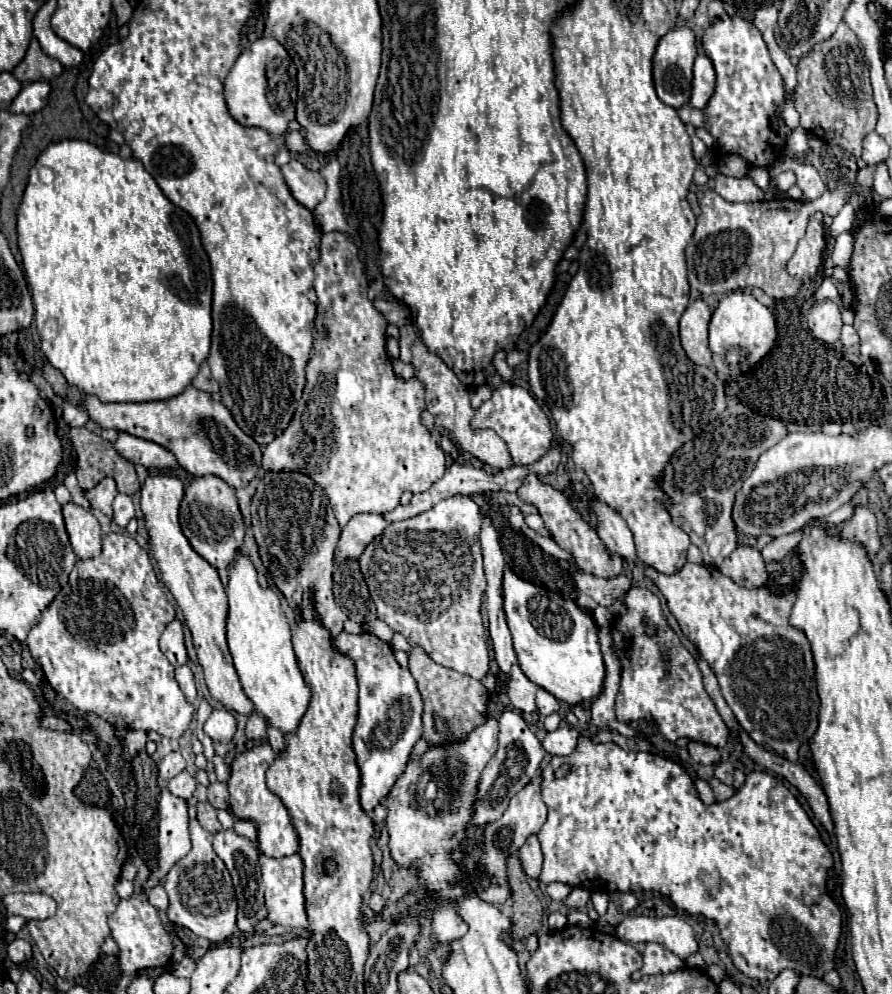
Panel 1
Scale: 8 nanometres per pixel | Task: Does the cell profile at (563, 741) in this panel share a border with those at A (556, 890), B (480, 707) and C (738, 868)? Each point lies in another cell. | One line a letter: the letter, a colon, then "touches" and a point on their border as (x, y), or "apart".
A: apart
B: apart
C: touches (572, 751)

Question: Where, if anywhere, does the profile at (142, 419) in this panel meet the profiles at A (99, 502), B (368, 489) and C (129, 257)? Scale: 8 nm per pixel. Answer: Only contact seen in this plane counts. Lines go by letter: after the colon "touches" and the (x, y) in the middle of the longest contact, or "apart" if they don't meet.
A: apart
B: touches (261, 459)
C: touches (135, 402)

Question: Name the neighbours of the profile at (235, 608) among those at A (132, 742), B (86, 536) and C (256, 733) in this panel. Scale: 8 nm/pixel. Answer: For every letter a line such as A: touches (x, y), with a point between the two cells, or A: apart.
A: apart
B: apart
C: touches (262, 716)

